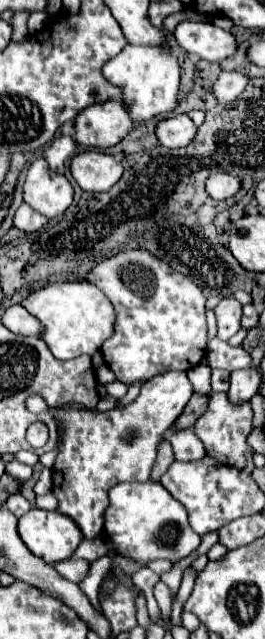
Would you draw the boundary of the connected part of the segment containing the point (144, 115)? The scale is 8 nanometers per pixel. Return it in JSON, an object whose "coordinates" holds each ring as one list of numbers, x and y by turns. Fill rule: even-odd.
{"coordinates":[[125,46,121,54,111,58,103,66,103,76,123,88,121,98,125,100,129,114,135,122,143,122,155,116,167,116,177,106,179,92,179,64,171,46]]}

